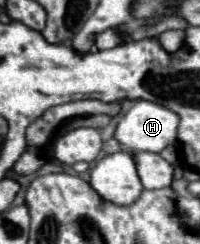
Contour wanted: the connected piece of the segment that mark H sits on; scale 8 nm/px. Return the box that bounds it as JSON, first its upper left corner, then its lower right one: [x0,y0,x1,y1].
[114,100,180,152]

